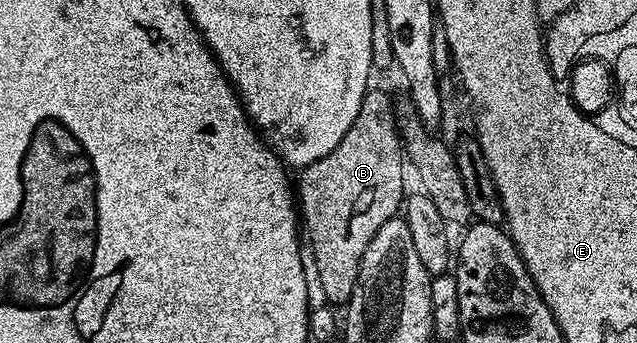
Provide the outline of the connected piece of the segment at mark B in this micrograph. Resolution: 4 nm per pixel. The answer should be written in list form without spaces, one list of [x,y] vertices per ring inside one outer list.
[[[372,86],[361,101],[361,109],[357,109],[357,121],[349,125],[349,133],[341,137],[337,149],[333,149],[333,153],[325,153],[321,161],[313,161],[313,165],[298,172],[297,211],[301,216],[306,242],[307,239],[311,242],[311,251],[315,254],[315,271],[319,274],[320,285],[323,286],[322,298],[328,304],[350,303],[351,294],[357,285],[359,266],[365,257],[369,241],[373,241],[373,237],[377,237],[377,229],[381,229],[385,221],[396,218],[404,206],[405,148],[401,142],[399,125],[395,121],[395,109],[396,104],[391,103],[390,97],[381,88]]]

